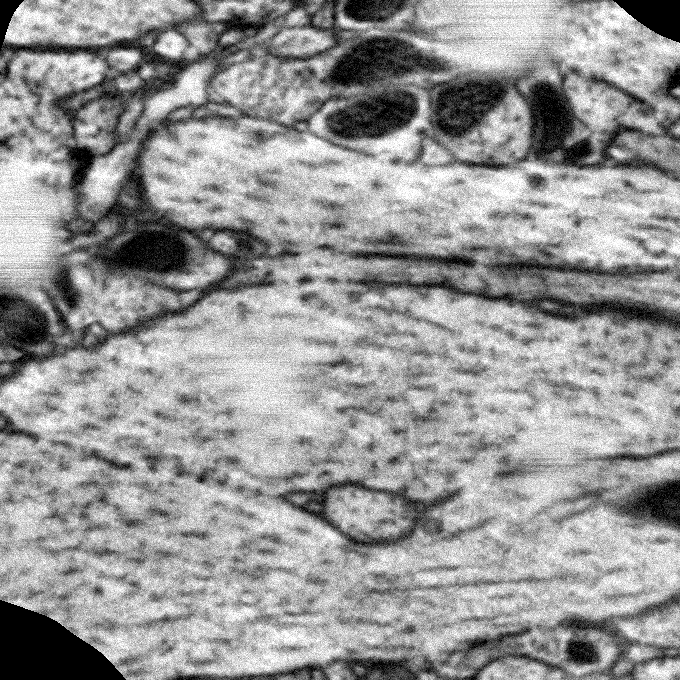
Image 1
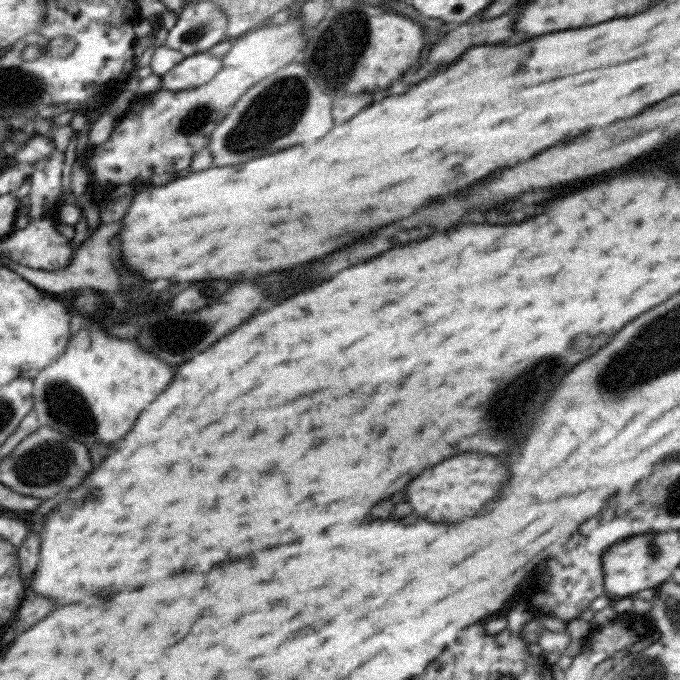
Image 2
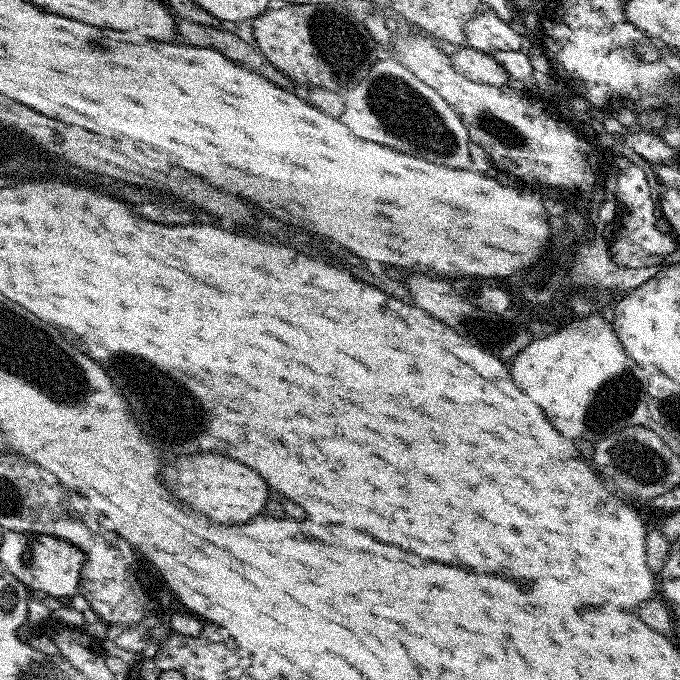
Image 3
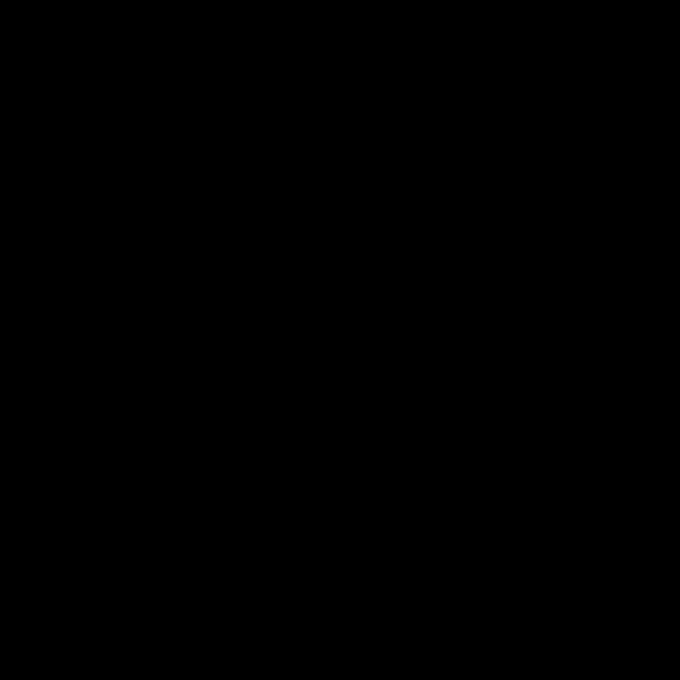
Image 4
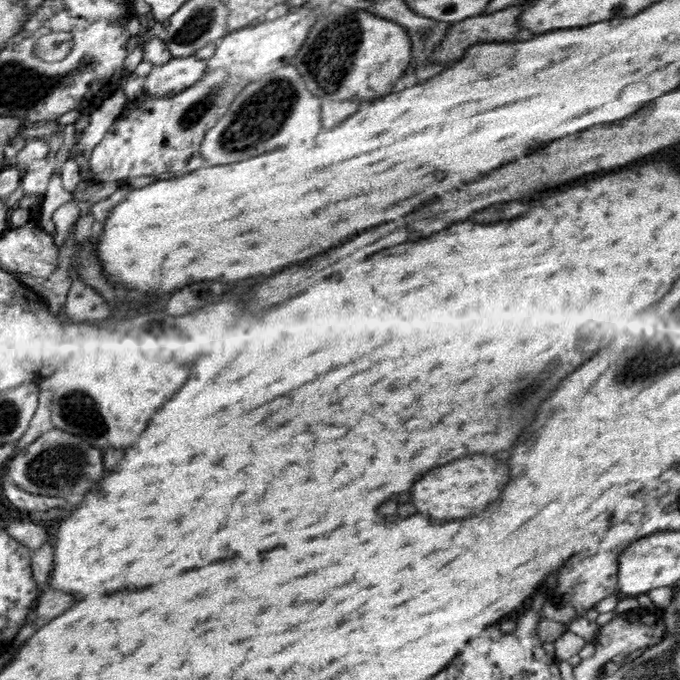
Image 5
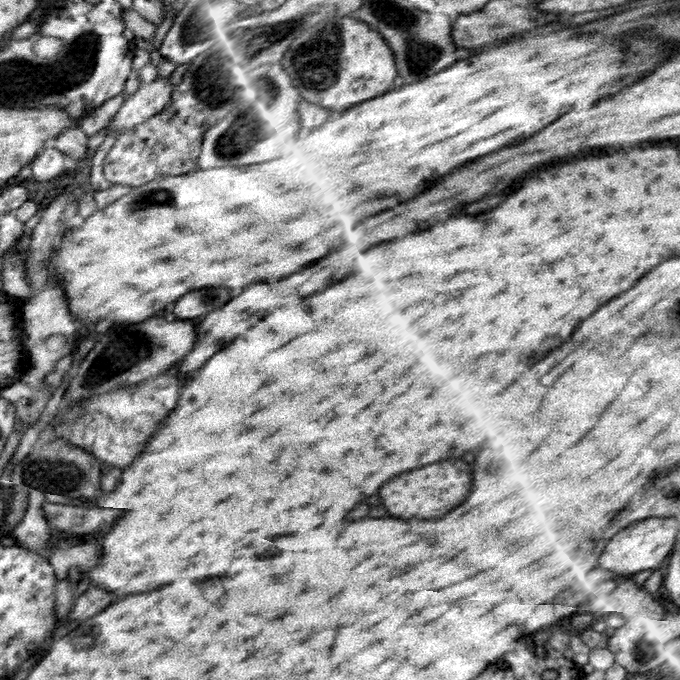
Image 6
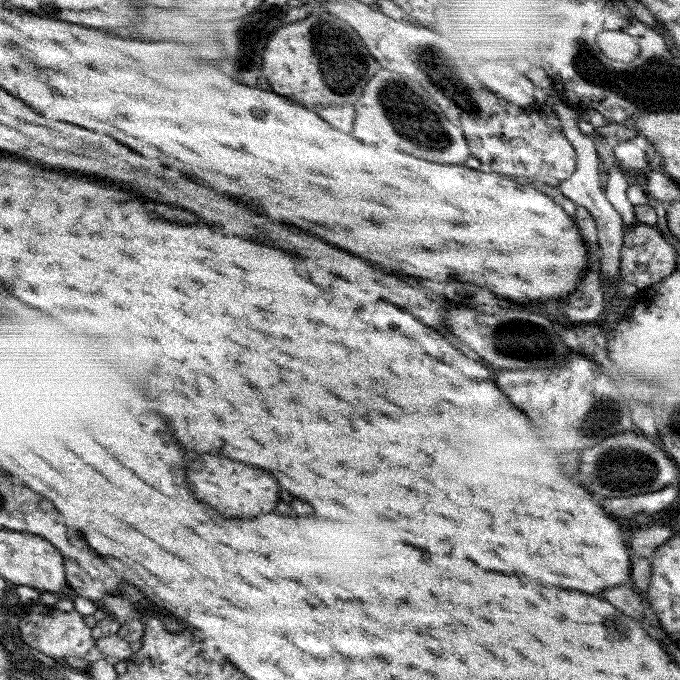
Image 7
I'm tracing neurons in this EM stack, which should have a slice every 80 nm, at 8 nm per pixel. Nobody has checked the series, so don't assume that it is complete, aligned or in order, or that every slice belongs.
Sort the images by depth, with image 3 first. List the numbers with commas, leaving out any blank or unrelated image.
3, 2, 5, 7, 1, 6

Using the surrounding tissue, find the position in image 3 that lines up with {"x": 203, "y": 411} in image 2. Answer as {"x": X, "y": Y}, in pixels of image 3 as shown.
{"x": 476, "y": 411}

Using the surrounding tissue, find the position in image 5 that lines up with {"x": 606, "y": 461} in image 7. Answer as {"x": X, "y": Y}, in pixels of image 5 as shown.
{"x": 81, "y": 461}

